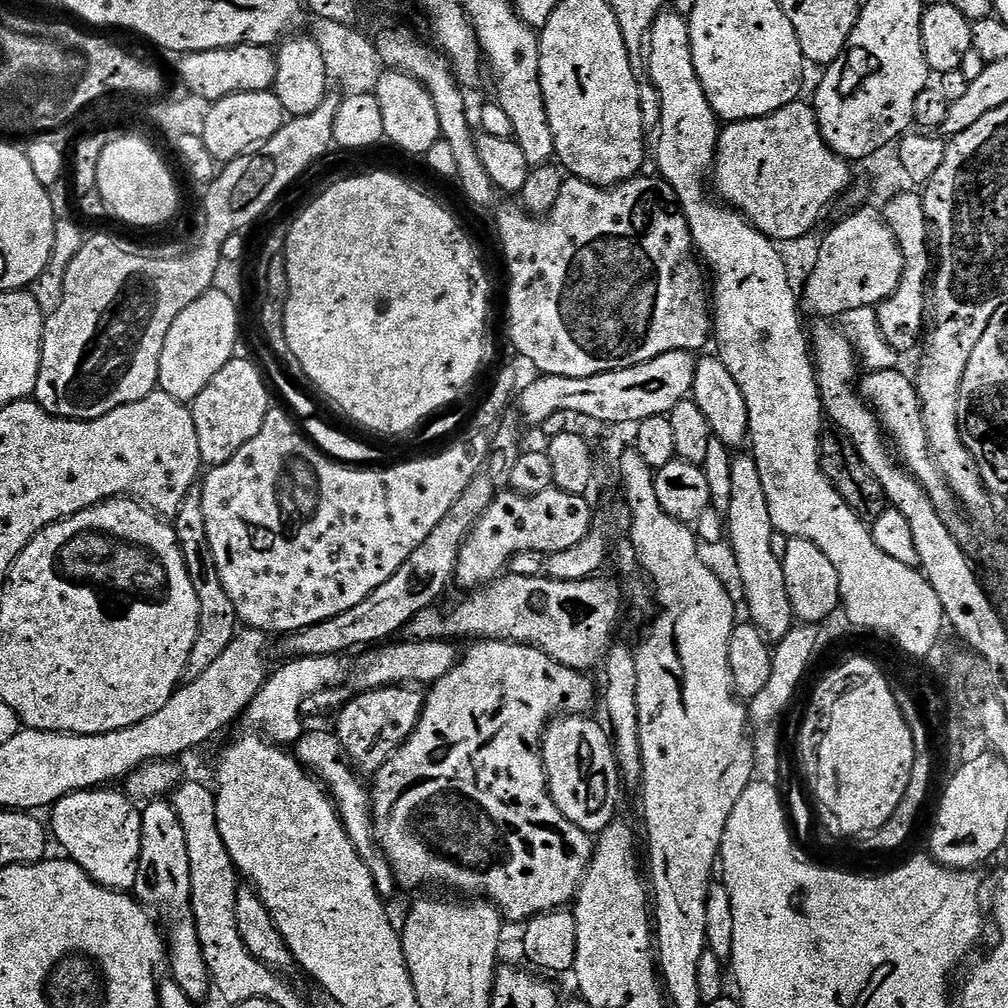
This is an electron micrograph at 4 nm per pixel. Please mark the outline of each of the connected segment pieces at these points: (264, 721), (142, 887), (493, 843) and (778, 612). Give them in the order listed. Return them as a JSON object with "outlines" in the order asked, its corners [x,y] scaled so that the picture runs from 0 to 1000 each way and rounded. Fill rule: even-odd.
{"outlines":[[[[300,651],[287,654],[278,664],[271,666],[256,685],[254,691],[246,697],[244,714],[251,718],[263,731],[279,740],[293,739],[300,729],[298,710],[304,692],[313,687],[336,684],[345,671],[344,654],[337,651]]],[[[160,792],[142,799],[141,835],[133,885],[140,897],[154,903],[157,909],[159,904],[158,912],[165,926],[165,948],[169,956],[171,952],[170,971],[175,972],[181,982],[185,982],[189,992],[201,993],[201,988],[208,984],[208,969],[200,938],[196,935],[194,906],[190,904],[190,872],[185,823],[177,812],[175,801],[166,793]]],[[[479,635],[469,638],[472,639],[464,648],[457,650],[452,656],[452,660],[448,662],[446,667],[442,669],[438,675],[434,675],[432,679],[424,684],[421,691],[421,703],[417,709],[417,715],[413,723],[407,728],[407,732],[401,739],[391,747],[382,758],[374,764],[371,768],[373,775],[368,775],[367,785],[369,791],[369,815],[373,819],[374,832],[377,834],[378,841],[383,847],[383,851],[388,855],[391,863],[391,872],[398,882],[401,881],[421,881],[424,877],[438,877],[440,881],[453,881],[456,885],[461,885],[461,890],[464,891],[483,891],[487,896],[491,897],[496,903],[497,910],[501,914],[516,913],[515,915],[523,915],[528,910],[538,907],[539,905],[548,905],[552,901],[559,901],[566,898],[571,892],[572,885],[575,884],[575,876],[579,874],[579,869],[583,865],[583,860],[587,854],[587,842],[589,840],[589,833],[584,826],[579,825],[573,819],[569,819],[569,815],[563,813],[558,808],[558,804],[554,804],[554,800],[550,800],[548,790],[544,786],[544,772],[543,765],[540,763],[540,754],[537,750],[537,734],[540,733],[541,722],[544,721],[549,712],[555,711],[557,708],[583,708],[586,707],[586,702],[593,698],[593,683],[586,679],[582,674],[584,673],[580,668],[573,667],[569,663],[563,663],[558,661],[550,653],[546,653],[538,645],[528,643],[524,639],[510,639],[507,635]]],[[[734,450],[726,457],[726,465],[724,466],[724,506],[720,510],[720,540],[726,543],[726,556],[730,559],[730,567],[734,570],[734,575],[738,578],[738,595],[742,598],[741,614],[748,622],[753,625],[755,631],[763,637],[769,637],[780,633],[780,629],[788,622],[788,612],[786,609],[786,602],[784,601],[784,589],[780,589],[780,569],[778,568],[778,557],[768,554],[767,542],[765,542],[765,532],[768,527],[766,523],[766,515],[764,514],[764,502],[760,502],[760,486],[756,486],[756,474],[752,470],[752,462],[745,451]]]]}

